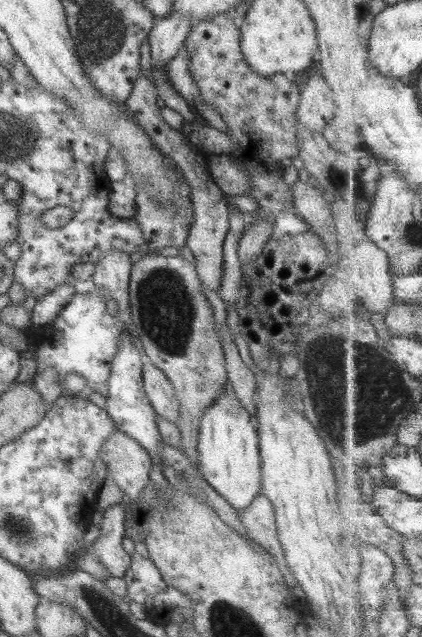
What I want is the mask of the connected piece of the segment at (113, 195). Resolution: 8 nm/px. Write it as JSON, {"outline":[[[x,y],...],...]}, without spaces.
{"outline":[[[127,173],[122,181],[111,182],[109,210],[124,220],[134,217],[137,208],[137,187],[134,178]]]}

